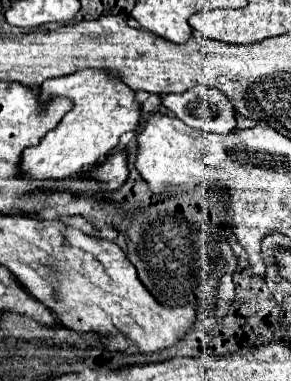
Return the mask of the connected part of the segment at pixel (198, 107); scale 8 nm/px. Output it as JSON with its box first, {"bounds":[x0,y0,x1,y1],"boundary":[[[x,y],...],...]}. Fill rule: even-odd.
{"bounds":[162,86,236,134],"boundary":[[[194,86],[182,94],[166,94],[162,98],[162,104],[186,126],[204,132],[228,134],[236,128],[234,108],[230,106],[230,100],[214,88]]]}

